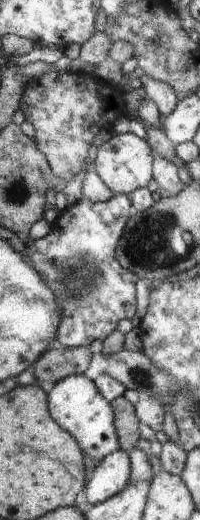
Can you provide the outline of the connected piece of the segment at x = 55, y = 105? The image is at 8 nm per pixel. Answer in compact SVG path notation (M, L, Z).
M45 72L41 77L31 77L27 88L23 91L19 109L25 115L26 120L33 124L34 138L39 143L39 149L47 156L52 169L59 178L65 178L67 182L77 176L81 176L82 168L87 162L89 148L95 135L100 131L97 128L97 108L101 108L101 100L95 98L95 92L103 90L103 80L89 73L72 72Z

